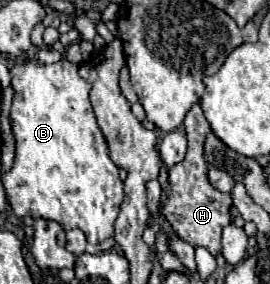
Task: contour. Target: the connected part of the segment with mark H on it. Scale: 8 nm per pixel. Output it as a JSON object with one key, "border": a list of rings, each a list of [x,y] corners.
{"border":[[[194,103],[194,107],[188,111],[184,119],[184,131],[188,139],[188,153],[184,161],[174,165],[170,169],[170,197],[166,199],[166,205],[162,207],[164,217],[172,225],[172,229],[188,241],[192,247],[206,247],[212,255],[220,253],[220,235],[222,229],[232,221],[230,209],[232,209],[232,197],[228,193],[216,191],[208,177],[206,177],[206,161],[204,161],[204,139],[210,133],[210,125],[200,109],[200,103]]]}

